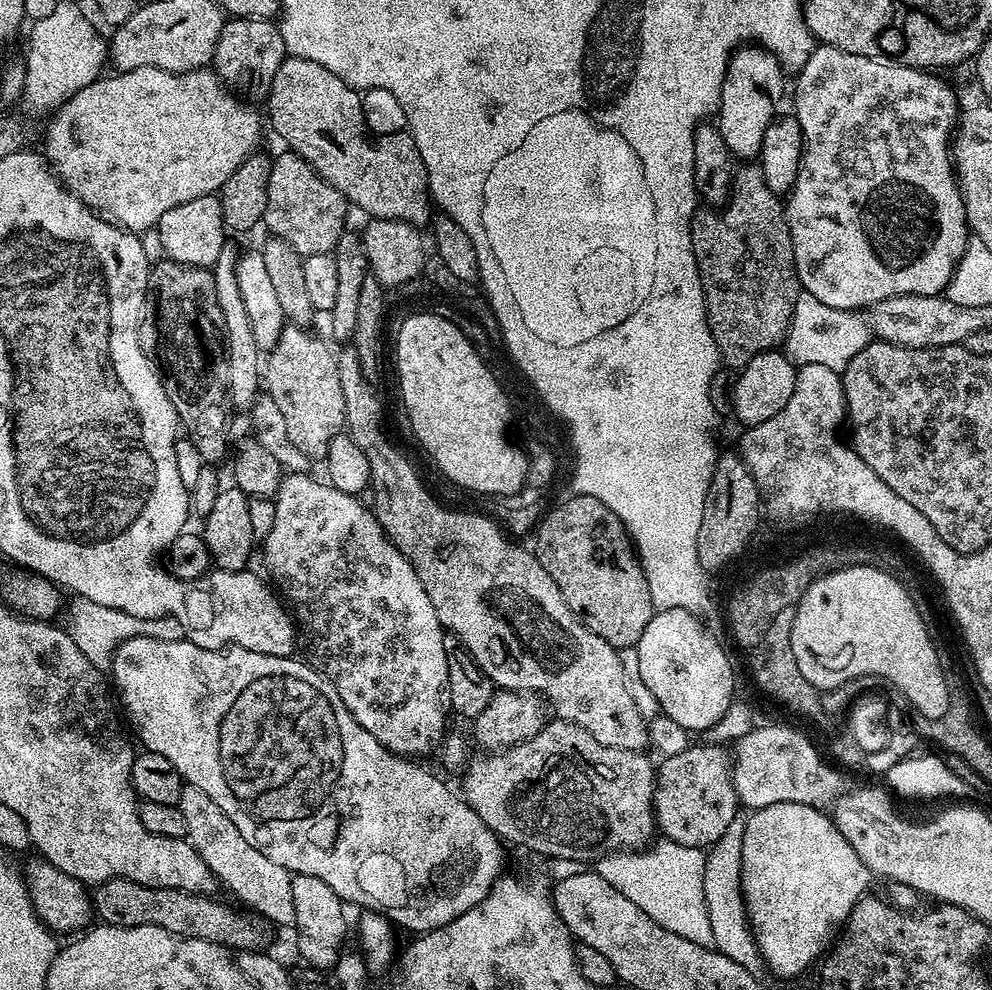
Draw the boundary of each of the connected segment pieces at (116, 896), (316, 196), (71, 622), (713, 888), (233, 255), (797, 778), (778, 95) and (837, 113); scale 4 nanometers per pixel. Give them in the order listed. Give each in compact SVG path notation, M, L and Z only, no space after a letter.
M107 880L95 889L94 912L103 923L119 928L159 926L176 936L209 940L241 952L267 949L268 939L273 932L268 921L251 911L231 908L230 905L215 900L216 898L212 894L183 892L173 888L147 888L129 880Z
M281 151L280 157L272 160L270 182L266 190L266 210L263 227L269 228L272 236L282 238L294 246L301 256L335 253L338 238L346 230L344 219L350 213L350 205L344 195L330 186L295 152Z
M78 595L71 597L72 601L67 601L66 616L68 612L68 624L66 631L74 646L86 654L86 659L101 670L111 669L112 656L116 649L130 638L154 638L155 640L182 640L185 639L182 630L182 622L178 622L173 616L163 616L162 618L134 618L134 614L126 614L122 610L114 610L110 606L98 606L98 602L90 602L86 598Z
M740 818L730 822L730 826L726 826L726 834L722 834L722 838L718 838L718 842L707 849L702 890L706 894L706 914L710 914L716 951L726 954L726 958L734 958L738 966L746 966L746 970L760 974L765 971L766 965L752 937L748 912L744 909L744 896L740 890L744 825L745 821Z
M232 242L225 243L224 249L218 254L218 262L210 271L214 278L214 294L218 296L218 310L222 310L224 345L228 351L228 402L233 409L248 410L262 392L262 353L258 350L258 342L254 342L250 317L246 314L242 294L238 291L237 259L238 248Z
M764 724L745 732L736 744L731 761L732 785L737 801L748 810L774 806L778 802L805 804L827 809L845 791L844 780L816 753L816 748L796 728L788 724Z
M741 46L728 57L720 95L718 127L733 157L741 156L744 162L759 157L762 138L766 138L766 130L777 115L772 100L780 100L784 96L783 76L786 76L785 69L780 67L774 53L766 48Z
M826 43L813 47L806 66L802 66L799 72L795 73L794 115L804 135L804 154L800 158L800 169L794 186L786 196L786 211L801 289L814 294L818 302L826 302L826 306L831 308L868 310L873 304L895 296L941 295L947 289L948 283L952 281L958 262L964 257L964 251L970 239L970 229L950 151L958 123L956 92L946 81L939 80L936 76L939 75L923 68L888 64L885 60L866 58L862 54L846 54Z

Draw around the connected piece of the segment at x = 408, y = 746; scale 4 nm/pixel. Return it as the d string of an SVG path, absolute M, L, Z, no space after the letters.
M302 473L285 475L275 494L274 526L270 526L270 534L262 542L264 564L268 567L269 574L272 575L271 583L275 585L279 595L287 601L294 613L294 624L298 629L298 648L301 653L304 651L303 659L317 672L323 674L334 686L334 690L338 690L338 698L342 698L346 710L350 710L350 714L358 722L358 726L362 726L362 730L370 730L370 734L374 734L374 738L378 738L378 742L382 742L382 746L386 746L395 756L424 758L420 756L426 755L432 747L433 751L443 741L446 735L444 727L448 724L448 716L450 717L452 707L448 689L450 648L449 645L444 645L446 629L441 626L434 605L430 602L430 594L426 594L414 566L410 566L408 559L392 545L390 538L376 520L373 509L371 507L363 508L357 497L342 494L342 490L333 488L323 479L320 481L311 480L311 478L311 475Z

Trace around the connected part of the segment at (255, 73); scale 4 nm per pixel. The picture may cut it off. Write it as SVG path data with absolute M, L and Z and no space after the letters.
M229 19L216 43L211 67L233 93L244 96L267 97L268 87L278 74L278 66L286 58L282 34L272 20Z

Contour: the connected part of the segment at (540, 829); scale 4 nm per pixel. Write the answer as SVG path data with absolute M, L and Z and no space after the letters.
M556 718L553 721L553 724L552 721L545 723L544 729L526 742L491 754L480 754L484 756L476 761L473 759L462 772L462 799L501 841L509 845L521 844L540 856L553 856L556 862L595 862L619 850L636 850L647 845L648 831L654 828L654 764L647 760L644 752L602 746L602 742L595 740L584 728L568 720Z

